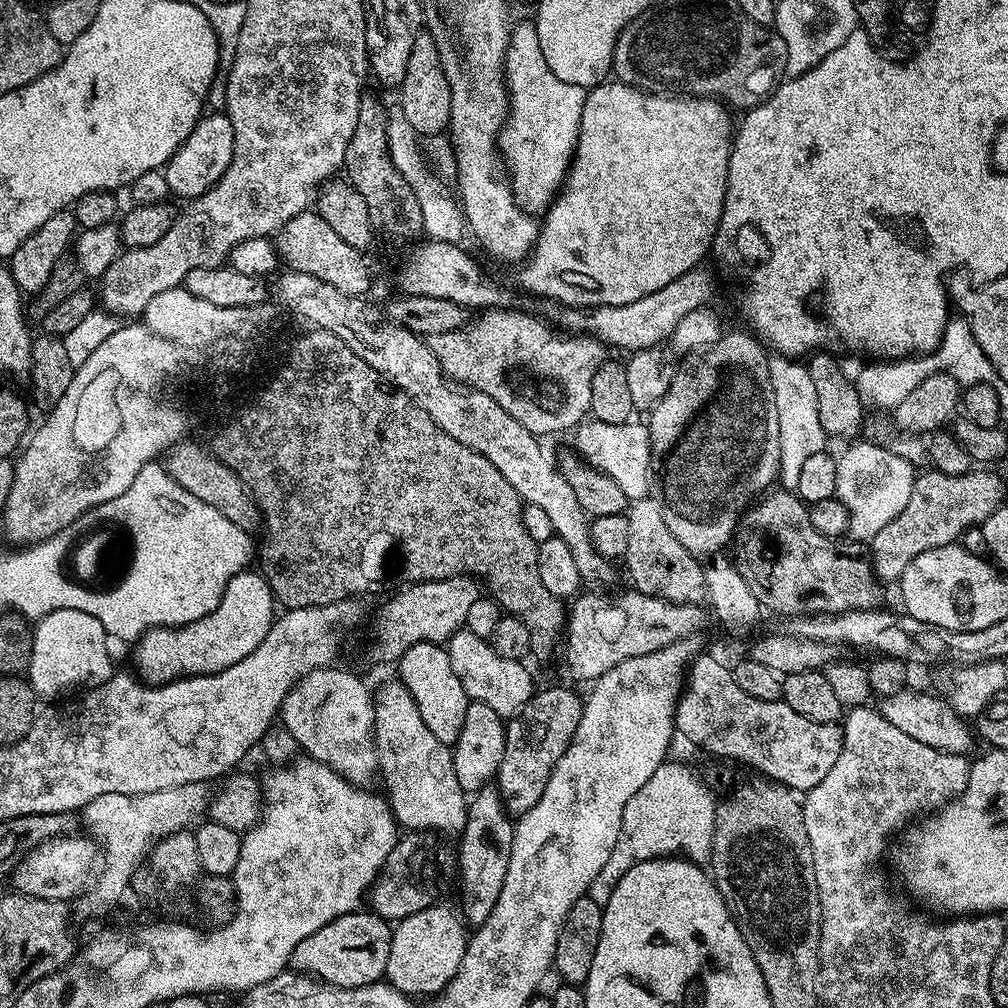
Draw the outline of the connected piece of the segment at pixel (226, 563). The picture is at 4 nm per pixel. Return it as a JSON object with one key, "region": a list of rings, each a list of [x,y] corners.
{"region":[[[153,462],[138,470],[138,478],[126,490],[126,494],[118,494],[110,502],[98,506],[94,510],[96,516],[104,520],[117,520],[124,524],[128,536],[132,539],[132,561],[127,561],[126,571],[103,592],[86,594],[84,587],[84,609],[82,614],[90,614],[102,622],[109,637],[135,642],[152,628],[181,628],[184,624],[194,622],[198,618],[206,618],[218,606],[230,578],[245,571],[254,560],[254,540],[249,533],[242,531],[226,514],[214,510],[214,506],[206,506],[202,498],[194,498],[190,490],[186,490],[168,476],[163,463]]]}

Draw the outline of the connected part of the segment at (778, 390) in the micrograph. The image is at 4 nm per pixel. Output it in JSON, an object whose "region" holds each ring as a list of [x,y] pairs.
{"region":[[[773,355],[768,361],[770,386],[774,390],[774,406],[778,410],[778,438],[780,439],[779,483],[785,489],[794,490],[802,465],[813,454],[825,451],[826,433],[822,418],[818,416],[818,397],[814,391],[814,378],[810,378],[807,363],[796,358]]]}

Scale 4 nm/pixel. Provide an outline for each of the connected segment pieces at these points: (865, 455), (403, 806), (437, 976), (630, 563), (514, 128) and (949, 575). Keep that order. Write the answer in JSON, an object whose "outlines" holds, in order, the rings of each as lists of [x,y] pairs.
{"outlines":[[[[852,442],[847,445],[848,448],[844,453],[839,453],[836,461],[836,469],[838,470],[838,482],[836,483],[836,499],[840,500],[846,506],[848,511],[848,530],[847,535],[853,536],[856,540],[864,540],[871,542],[874,534],[878,534],[878,530],[882,530],[882,526],[886,526],[886,522],[898,518],[898,514],[902,514],[902,509],[906,506],[906,502],[910,502],[910,494],[914,490],[914,482],[918,475],[917,469],[910,462],[906,462],[905,458],[892,454],[890,450],[884,448],[883,443],[877,444],[856,444],[860,442]]],[[[392,678],[389,684],[384,684],[374,692],[376,713],[374,714],[374,738],[376,739],[376,753],[378,754],[379,775],[384,776],[384,784],[388,787],[387,799],[392,805],[392,814],[401,829],[415,830],[417,832],[459,833],[468,817],[468,800],[462,786],[458,786],[458,778],[454,774],[454,762],[452,761],[452,749],[447,744],[438,742],[434,734],[422,722],[422,714],[418,714],[418,702],[401,684],[399,679]]],[[[437,902],[426,910],[418,910],[418,914],[410,914],[410,918],[399,921],[392,928],[390,958],[384,976],[387,983],[407,996],[419,998],[427,992],[439,993],[458,974],[458,966],[462,966],[462,954],[468,949],[469,937],[466,932],[464,936],[461,917],[457,913],[456,917],[442,904]]],[[[656,498],[633,500],[627,507],[626,515],[630,526],[630,543],[626,546],[622,564],[628,567],[631,587],[647,596],[657,596],[675,604],[699,605],[706,596],[705,569],[701,561],[691,556],[686,546],[682,546],[682,542],[670,534],[670,526],[666,526],[666,518],[662,514],[661,501]]],[[[532,22],[517,23],[513,27],[504,59],[504,80],[508,83],[510,111],[496,139],[496,147],[521,208],[525,212],[543,214],[552,205],[572,166],[586,90],[562,82],[562,78],[556,78],[550,66],[546,66],[542,46],[538,46],[536,25]]],[[[959,542],[946,546],[938,546],[918,554],[910,566],[901,574],[898,581],[900,596],[904,599],[903,611],[914,618],[922,618],[922,622],[934,622],[934,626],[942,626],[946,630],[972,630],[972,560],[976,557],[964,549]]]]}

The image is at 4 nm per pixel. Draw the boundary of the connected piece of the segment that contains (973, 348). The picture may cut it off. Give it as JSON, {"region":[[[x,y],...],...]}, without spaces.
{"region":[[[963,318],[949,319],[944,336],[940,340],[940,345],[932,352],[925,352],[914,356],[906,356],[891,362],[868,362],[860,373],[855,373],[854,383],[860,391],[860,399],[865,405],[876,408],[888,408],[895,410],[910,394],[910,390],[915,390],[918,382],[925,380],[930,374],[939,372],[950,372],[961,382],[984,382],[989,379],[992,363],[983,350],[978,346],[978,342],[972,336],[972,331],[967,320]]]}

